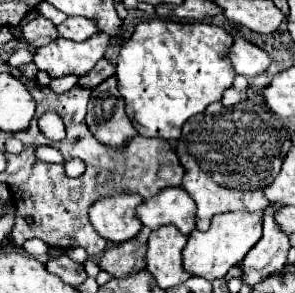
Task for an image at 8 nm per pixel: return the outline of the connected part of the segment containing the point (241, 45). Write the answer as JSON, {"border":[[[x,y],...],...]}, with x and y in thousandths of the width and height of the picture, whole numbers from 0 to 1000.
{"border":[[[797,133],[783,181],[776,181],[776,201],[790,215],[797,249],[824,256],[824,263],[885,256],[905,242],[912,215],[919,215],[912,188],[892,167],[878,167],[871,154],[858,154],[831,133]]]}

